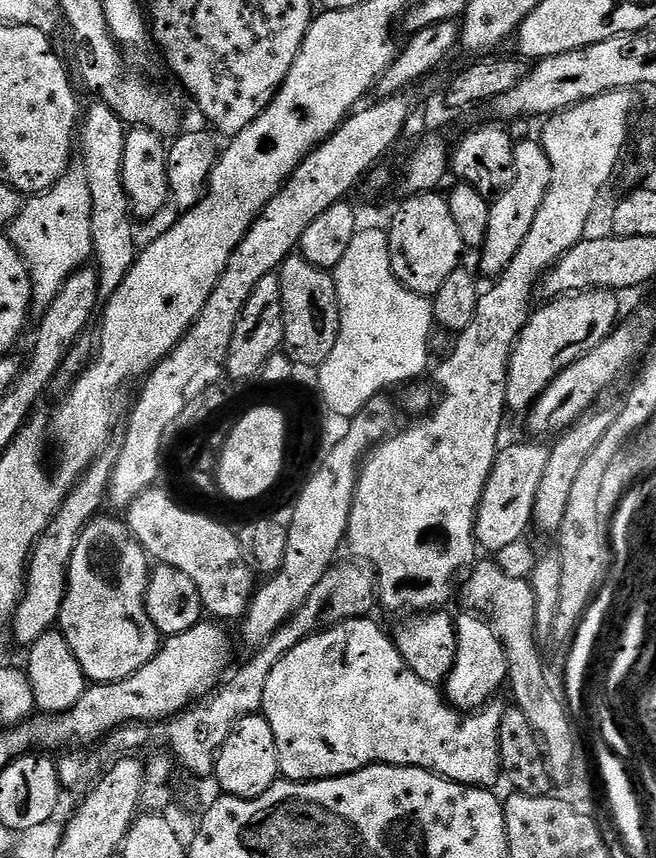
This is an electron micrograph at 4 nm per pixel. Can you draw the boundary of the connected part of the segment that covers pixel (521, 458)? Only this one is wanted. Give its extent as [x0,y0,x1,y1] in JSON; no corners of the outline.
[476,442,550,552]

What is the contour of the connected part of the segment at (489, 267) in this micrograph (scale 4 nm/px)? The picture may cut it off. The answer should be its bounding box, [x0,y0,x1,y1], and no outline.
[478,139,551,277]

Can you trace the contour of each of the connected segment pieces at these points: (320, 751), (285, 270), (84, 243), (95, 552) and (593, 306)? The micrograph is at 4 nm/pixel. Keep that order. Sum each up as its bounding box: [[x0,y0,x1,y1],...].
[[262,618,505,786],[278,254,340,369],[6,170,92,309],[58,515,162,684],[506,288,621,413]]

